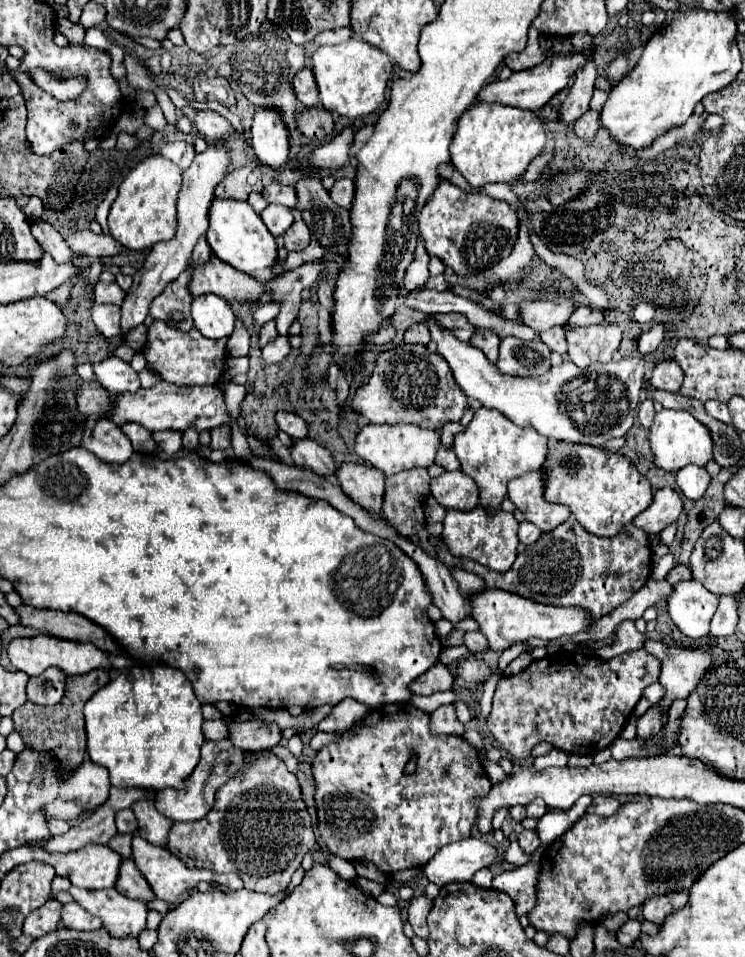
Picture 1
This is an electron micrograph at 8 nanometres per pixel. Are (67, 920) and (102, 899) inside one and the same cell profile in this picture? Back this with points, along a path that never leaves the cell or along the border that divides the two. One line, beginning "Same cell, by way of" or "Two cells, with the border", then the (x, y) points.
Two cells, with the border (75, 901), (78, 904), (80, 904), (80, 906), (82, 906), (84, 910), (87, 910), (90, 914), (93, 914), (94, 916), (100, 918), (102, 928)

